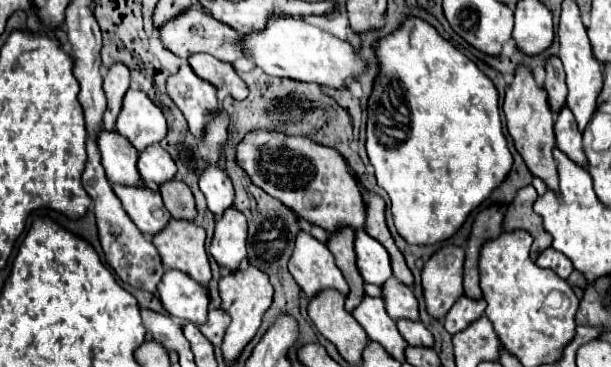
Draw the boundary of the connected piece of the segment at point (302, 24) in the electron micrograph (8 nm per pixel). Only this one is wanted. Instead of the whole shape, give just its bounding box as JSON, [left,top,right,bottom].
[239,16,365,88]

